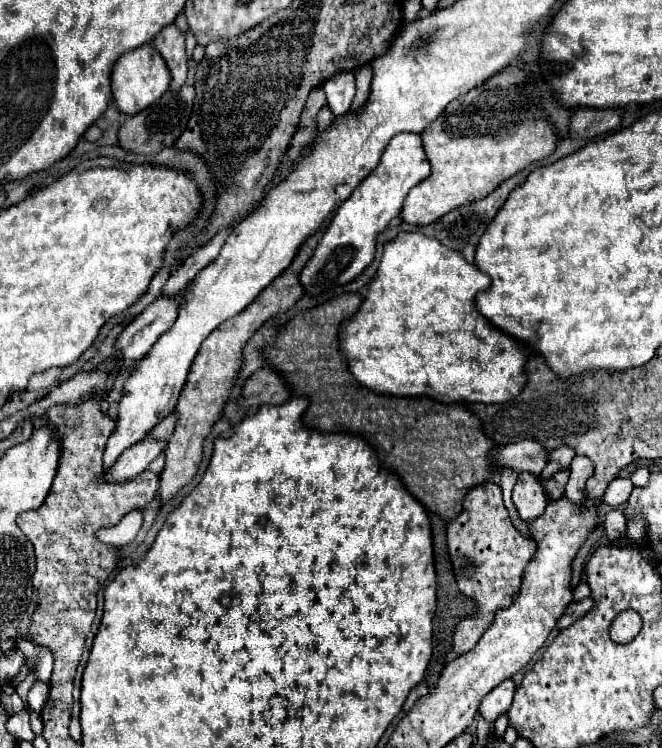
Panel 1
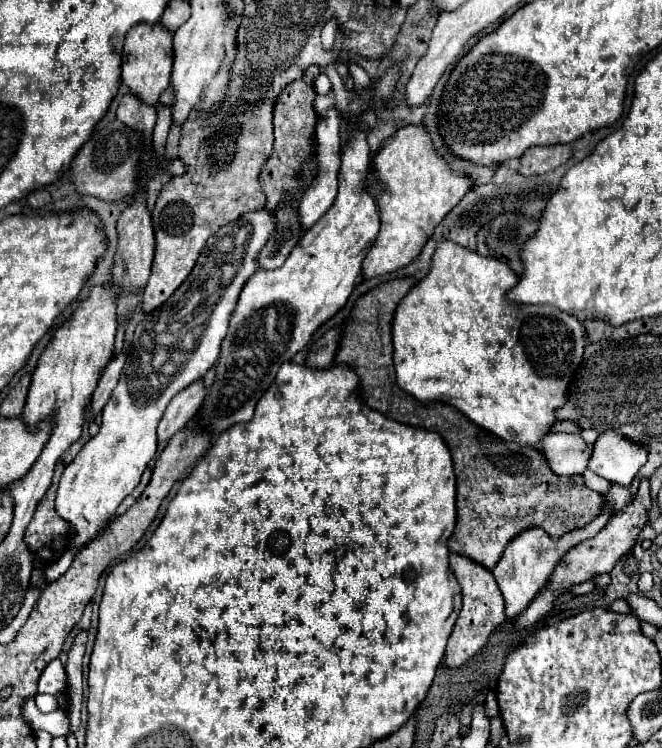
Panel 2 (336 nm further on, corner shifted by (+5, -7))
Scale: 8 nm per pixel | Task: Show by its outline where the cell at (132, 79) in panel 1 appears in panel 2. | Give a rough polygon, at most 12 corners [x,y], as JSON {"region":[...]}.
{"region":[[134,26],[122,50],[122,82],[156,106],[170,86],[172,34]]}

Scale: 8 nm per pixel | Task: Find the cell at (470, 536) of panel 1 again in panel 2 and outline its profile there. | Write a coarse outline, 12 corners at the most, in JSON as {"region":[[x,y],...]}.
{"region":[[462,554],[450,570],[462,610],[446,664],[460,666],[506,620],[492,570]]}

